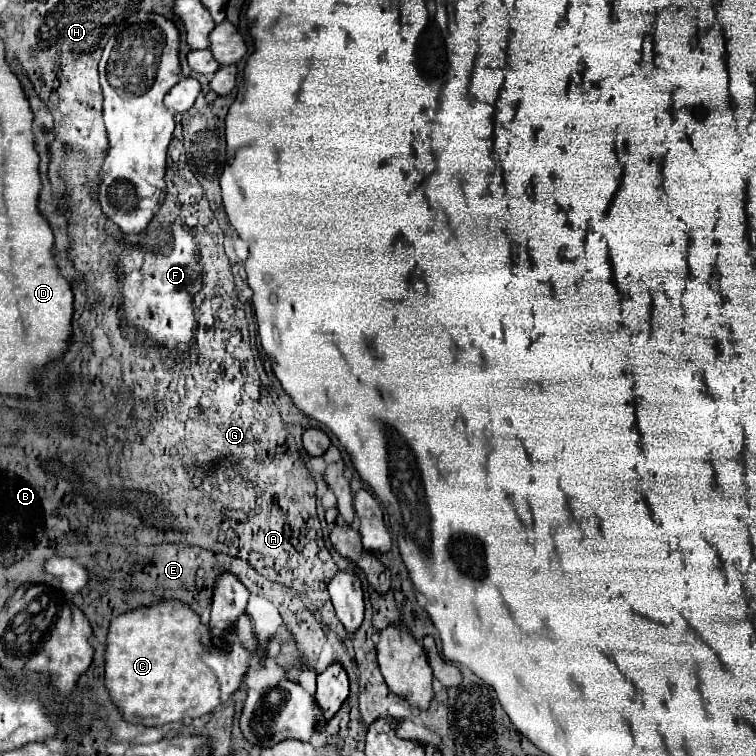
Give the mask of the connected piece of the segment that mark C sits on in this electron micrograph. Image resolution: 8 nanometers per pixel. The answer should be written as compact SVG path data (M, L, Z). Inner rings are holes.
M167 599L167 601L157 603L157 605L133 609L133 611L127 611L127 613L115 617L115 619L111 621L109 635L107 635L107 649L105 649L105 669L107 669L107 673L105 673L105 683L107 683L107 689L109 689L109 693L111 693L113 701L115 701L115 705L121 709L123 717L125 717L127 721L131 721L131 723L141 723L141 725L147 725L147 727L161 727L161 725L165 725L165 723L181 721L183 717L201 717L201 715L205 715L205 713L211 713L211 711L213 711L215 707L219 707L221 703L230 700L229 689L233 689L233 687L231 687L229 681L231 681L231 679L235 681L235 675L229 675L229 673L227 673L227 669L225 669L225 665L223 665L223 659L217 657L217 651L229 655L229 653L231 653L231 645L229 645L229 652L211 647L213 647L213 645L211 645L211 629L201 623L199 615L197 615L189 605L185 605L185 603L177 601L177 599Z

